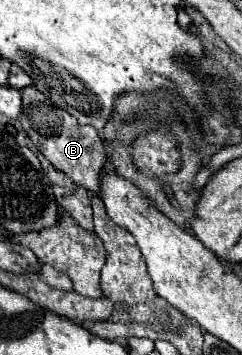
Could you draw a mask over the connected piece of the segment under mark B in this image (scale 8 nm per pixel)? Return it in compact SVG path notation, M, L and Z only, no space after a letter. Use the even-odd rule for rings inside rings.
M28 86L22 90L22 114L20 124L34 142L34 146L46 156L46 160L70 176L74 184L98 192L98 176L102 172L102 166L106 162L106 152L102 150L102 140L94 140L96 130L90 126L80 126L76 118L72 118L66 110L60 110L58 106L52 106L48 102L48 96L38 92L34 86Z

